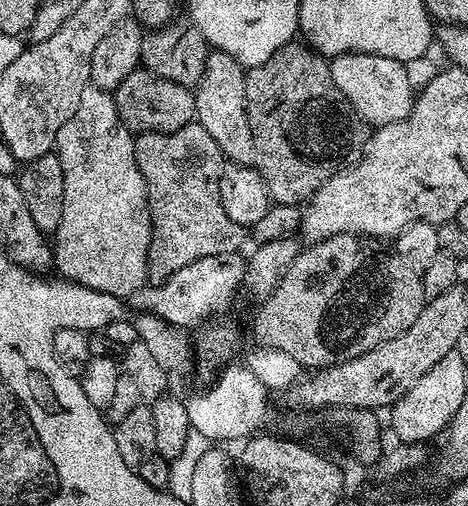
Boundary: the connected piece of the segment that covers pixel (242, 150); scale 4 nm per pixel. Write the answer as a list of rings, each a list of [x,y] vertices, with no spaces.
[[[219,51],[209,52],[202,79],[194,87],[196,94],[196,121],[206,127],[214,143],[223,151],[233,165],[256,164],[254,135],[250,131],[250,119],[246,111],[245,66],[239,65],[230,55]]]

